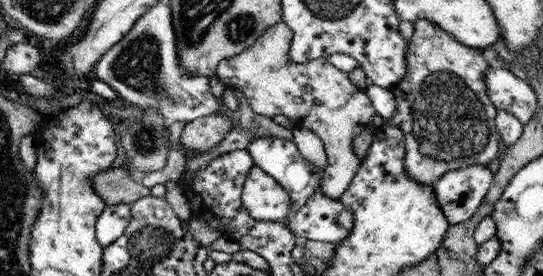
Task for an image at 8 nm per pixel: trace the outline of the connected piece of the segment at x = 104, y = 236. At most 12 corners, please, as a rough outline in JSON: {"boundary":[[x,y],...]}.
{"boundary":[[114,204],[96,221],[103,248],[120,238],[131,220],[131,206]]}

